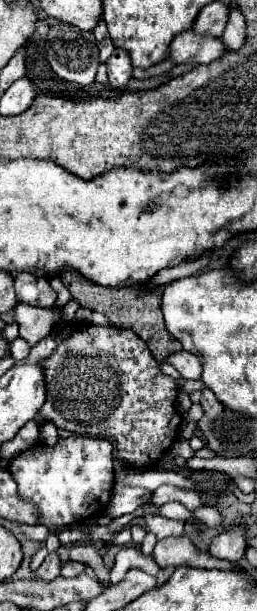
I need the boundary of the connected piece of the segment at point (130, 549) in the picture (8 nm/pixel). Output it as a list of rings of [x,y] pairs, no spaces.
[[[124,545],[120,547],[114,567],[110,571],[110,583],[118,583],[124,579],[124,575],[132,569],[132,567],[146,567],[148,575],[156,575],[160,571],[158,563],[154,561],[152,555],[144,555],[136,545]]]

